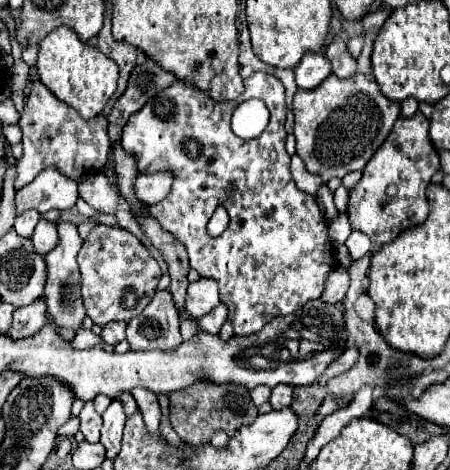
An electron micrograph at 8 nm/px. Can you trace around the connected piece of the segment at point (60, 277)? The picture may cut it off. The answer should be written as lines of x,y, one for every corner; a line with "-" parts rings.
60,223
58,225
58,235
60,241
56,245
56,249
52,249
44,261
48,267
48,281
46,281
46,289
44,289
44,299
48,305
48,313
50,317
58,323
58,327
70,327
70,329
80,329
82,327
82,319
86,317
86,309
80,297
80,271
78,271
78,263
76,263
76,255
82,247
82,239
78,235
76,225
72,223

